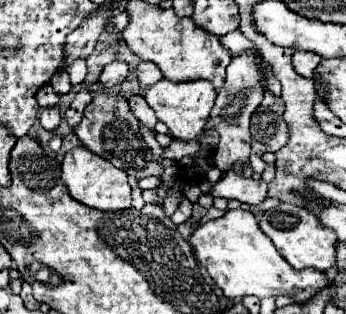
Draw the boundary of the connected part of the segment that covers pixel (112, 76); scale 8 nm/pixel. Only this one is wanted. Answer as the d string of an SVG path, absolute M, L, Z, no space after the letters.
M116 60L116 62L108 64L108 66L104 68L104 72L100 74L100 78L98 78L100 88L102 88L102 90L108 90L108 88L120 84L120 82L124 80L126 74L128 74L128 66L126 66L126 62L118 62L118 60Z

